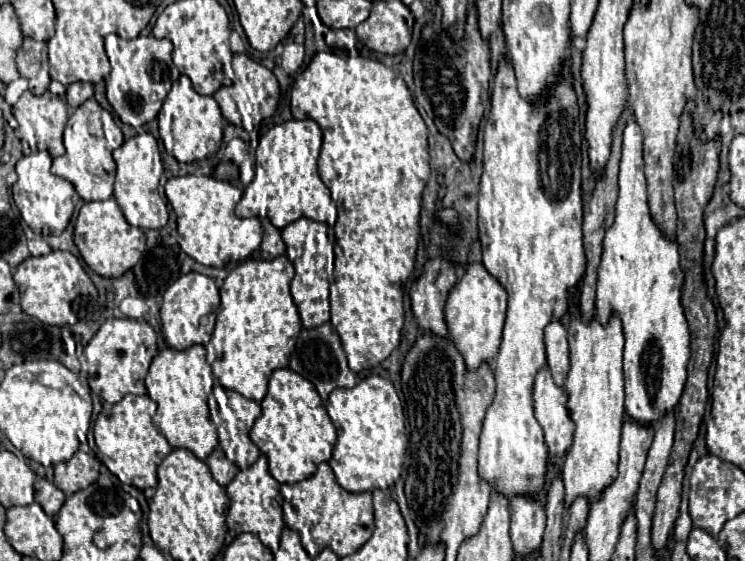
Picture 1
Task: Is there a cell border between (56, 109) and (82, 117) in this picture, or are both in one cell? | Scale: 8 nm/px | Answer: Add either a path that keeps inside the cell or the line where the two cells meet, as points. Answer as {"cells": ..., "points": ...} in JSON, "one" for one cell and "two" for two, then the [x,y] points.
{"cells":"two","points":[[52,159],[64,156],[64,153],[66,152],[66,148],[64,145],[64,131],[67,122],[70,118],[71,110]]}

